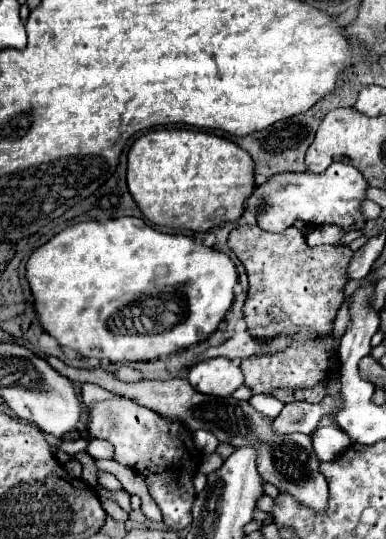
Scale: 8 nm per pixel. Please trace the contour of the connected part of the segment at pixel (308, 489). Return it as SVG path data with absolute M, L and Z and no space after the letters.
M42 355L58 373L66 375L70 381L80 381L80 383L96 383L108 391L114 391L122 397L130 397L138 401L140 405L158 411L162 417L178 419L192 431L206 429L218 437L220 443L228 443L232 447L254 447L258 451L258 473L264 481L276 485L280 491L286 491L294 495L300 503L306 503L308 507L316 511L326 509L328 501L328 485L324 475L318 471L318 459L314 459L314 449L312 449L312 437L304 433L290 433L290 435L278 435L272 429L272 419L264 417L258 413L248 401L238 401L234 397L210 397L200 391L196 391L186 379L168 379L168 381L136 381L136 383L122 383L114 379L112 373L94 369L94 371L82 371L74 367L66 367L60 359L56 357L46 357Z

